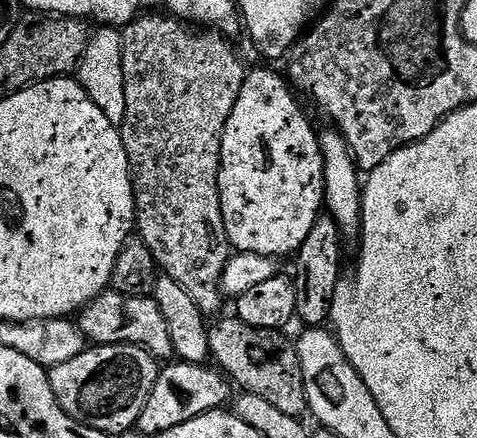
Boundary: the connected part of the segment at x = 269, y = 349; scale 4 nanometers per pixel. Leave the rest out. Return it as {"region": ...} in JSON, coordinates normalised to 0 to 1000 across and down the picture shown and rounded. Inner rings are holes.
{"region":[[[495,719],[465,721],[436,744],[438,813],[499,890],[545,902],[560,920],[577,920],[593,947],[631,952],[646,936],[635,847],[627,829],[623,790],[604,779],[595,758],[545,751],[509,737]],[[455,822],[455,824],[451,824]],[[499,879],[499,881],[497,881]]]}

